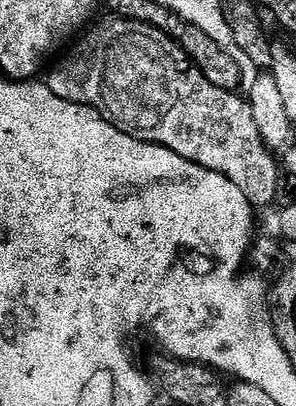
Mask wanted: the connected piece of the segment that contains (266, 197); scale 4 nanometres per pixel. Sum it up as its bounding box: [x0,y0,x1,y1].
[47,16,278,208]

